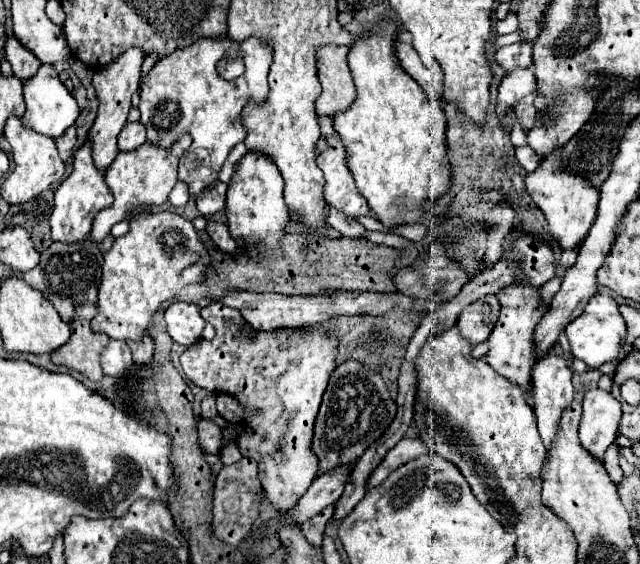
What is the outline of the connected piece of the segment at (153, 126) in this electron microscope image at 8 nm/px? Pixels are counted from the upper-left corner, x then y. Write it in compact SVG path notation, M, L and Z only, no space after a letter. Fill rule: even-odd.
M224 38L220 42L196 42L196 46L188 46L188 50L178 50L176 54L170 54L168 58L160 60L154 64L154 68L148 72L148 76L142 80L140 84L140 122L146 126L146 136L148 142L152 142L154 146L162 146L162 148L172 148L174 142L184 136L190 134L192 136L192 146L188 148L188 152L180 159L178 169L178 179L188 186L190 196L200 198L210 186L214 186L218 182L218 172L222 170L230 150L238 144L244 142L246 138L246 130L242 126L242 108L250 102L254 104L264 104L268 98L268 68L272 62L272 54L270 50L260 42L260 40L246 40L242 44L232 42L230 38ZM224 56L242 56L246 70L242 76L238 76L236 80L224 80L220 76L220 72L216 70L218 60L222 60Z

